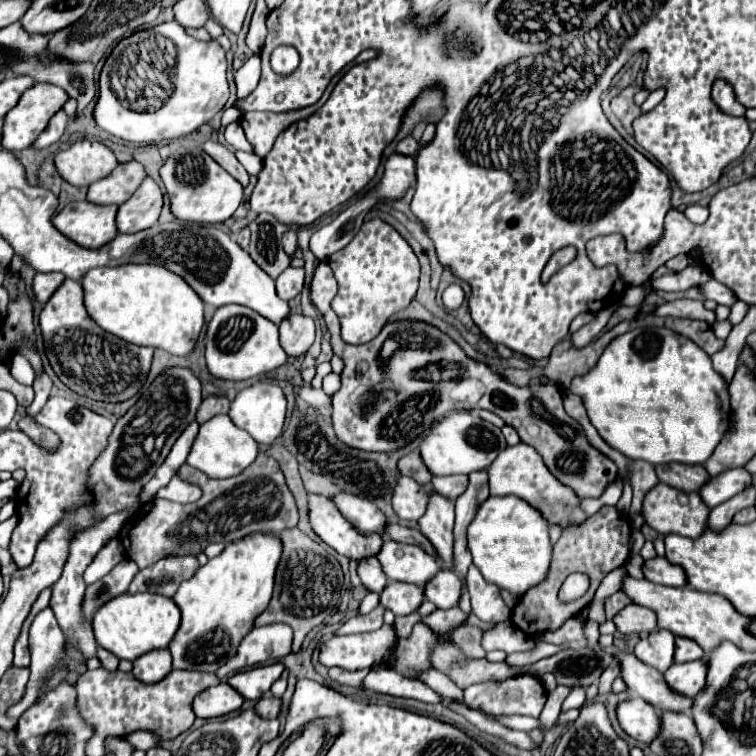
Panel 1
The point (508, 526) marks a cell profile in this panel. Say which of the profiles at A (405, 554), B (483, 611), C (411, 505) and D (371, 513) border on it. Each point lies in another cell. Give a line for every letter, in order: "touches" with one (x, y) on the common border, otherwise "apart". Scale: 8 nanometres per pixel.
A: apart
B: touches (484, 578)
C: apart
D: apart

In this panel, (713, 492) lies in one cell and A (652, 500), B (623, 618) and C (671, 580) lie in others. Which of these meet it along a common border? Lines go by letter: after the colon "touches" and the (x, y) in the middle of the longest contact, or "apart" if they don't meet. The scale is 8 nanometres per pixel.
A: touches (703, 501)
B: apart
C: apart

